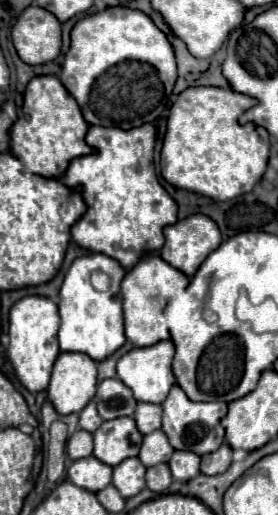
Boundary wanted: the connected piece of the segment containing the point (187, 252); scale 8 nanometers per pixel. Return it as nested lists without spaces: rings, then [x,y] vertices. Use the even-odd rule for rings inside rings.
[[[194,214],[166,226],[164,236],[166,242],[160,256],[186,276],[192,276],[204,258],[222,242],[216,222],[204,214]]]

